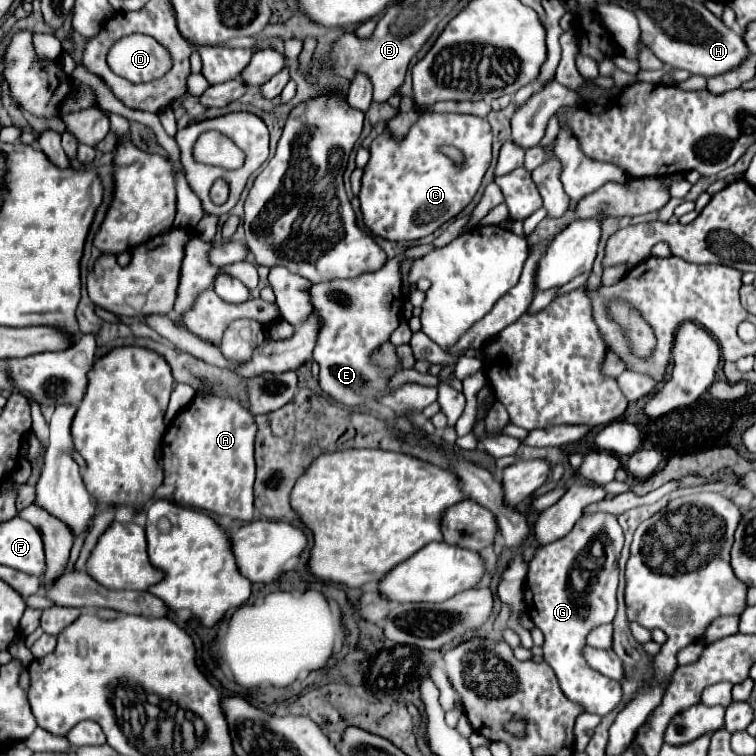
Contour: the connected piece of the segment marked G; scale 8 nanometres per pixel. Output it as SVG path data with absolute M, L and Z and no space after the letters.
M591 514L583 516L577 524L575 530L571 530L565 538L559 538L557 542L551 542L549 546L543 546L535 558L529 562L529 574L527 574L527 590L525 590L525 608L529 618L533 620L535 626L541 628L545 636L543 644L543 658L545 662L553 668L559 686L563 694L579 704L583 712L599 714L605 716L611 710L615 710L621 702L623 690L621 684L603 676L601 672L595 672L585 656L585 638L591 630L595 630L601 624L609 624L615 618L617 612L617 576L619 576L619 556L623 548L623 530L617 524L617 518L611 514Z

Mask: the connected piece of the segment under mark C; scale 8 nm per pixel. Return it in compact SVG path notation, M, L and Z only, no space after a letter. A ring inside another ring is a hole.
M423 114L403 138L395 138L389 130L383 130L371 144L371 158L365 166L363 174L363 190L359 192L361 212L367 228L395 242L411 242L419 240L427 234L433 234L441 224L455 218L475 196L481 186L481 180L491 164L491 128L485 118L469 116L469 114ZM441 146L457 146L463 156L463 168L457 168L443 152Z

